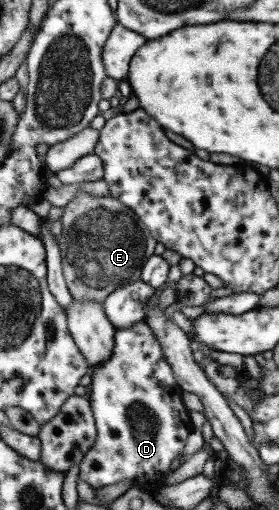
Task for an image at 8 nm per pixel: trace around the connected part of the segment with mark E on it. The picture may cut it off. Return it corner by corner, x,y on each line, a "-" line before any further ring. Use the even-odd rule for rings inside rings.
78,192
63,209
64,213
60,217
62,231
56,241
61,257
61,271
71,298
102,303
115,289
139,280
146,259
154,255
156,242
126,205
112,197
93,197
88,192

